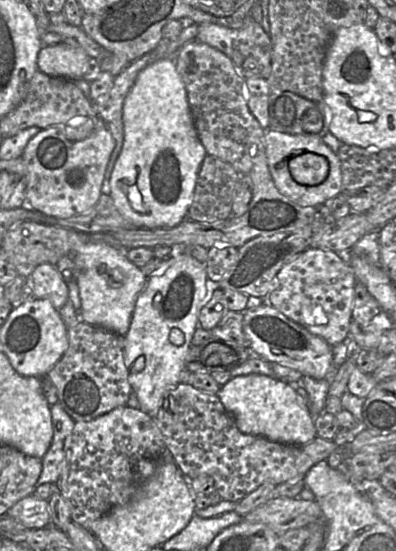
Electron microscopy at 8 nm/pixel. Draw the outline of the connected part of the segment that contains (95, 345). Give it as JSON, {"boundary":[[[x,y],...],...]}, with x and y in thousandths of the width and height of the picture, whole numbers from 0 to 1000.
{"boundary":[[[212,583],[172,595],[172,632],[114,684],[139,699],[149,731],[189,766],[230,764],[295,739],[321,737],[333,704],[313,655],[313,623],[313,610]]]}

